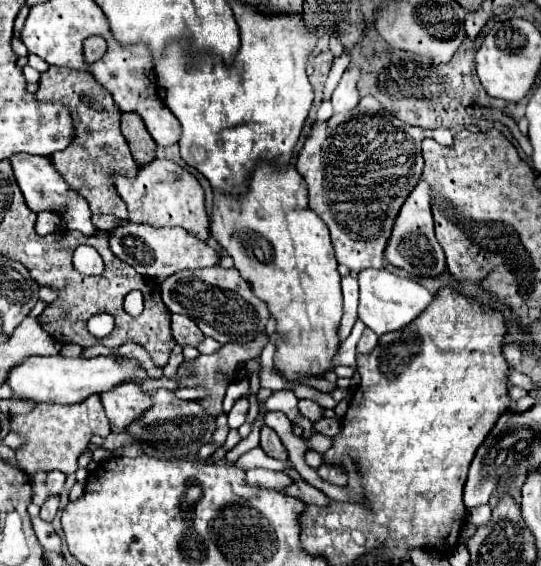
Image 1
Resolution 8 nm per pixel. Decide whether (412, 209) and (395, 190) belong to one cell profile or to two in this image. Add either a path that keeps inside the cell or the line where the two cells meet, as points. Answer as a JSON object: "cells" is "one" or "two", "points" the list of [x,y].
{"cells":"two","points":[[387,263],[385,259],[386,248],[390,241],[395,221],[399,216],[399,211],[407,197],[411,194],[411,191],[422,180]]}

